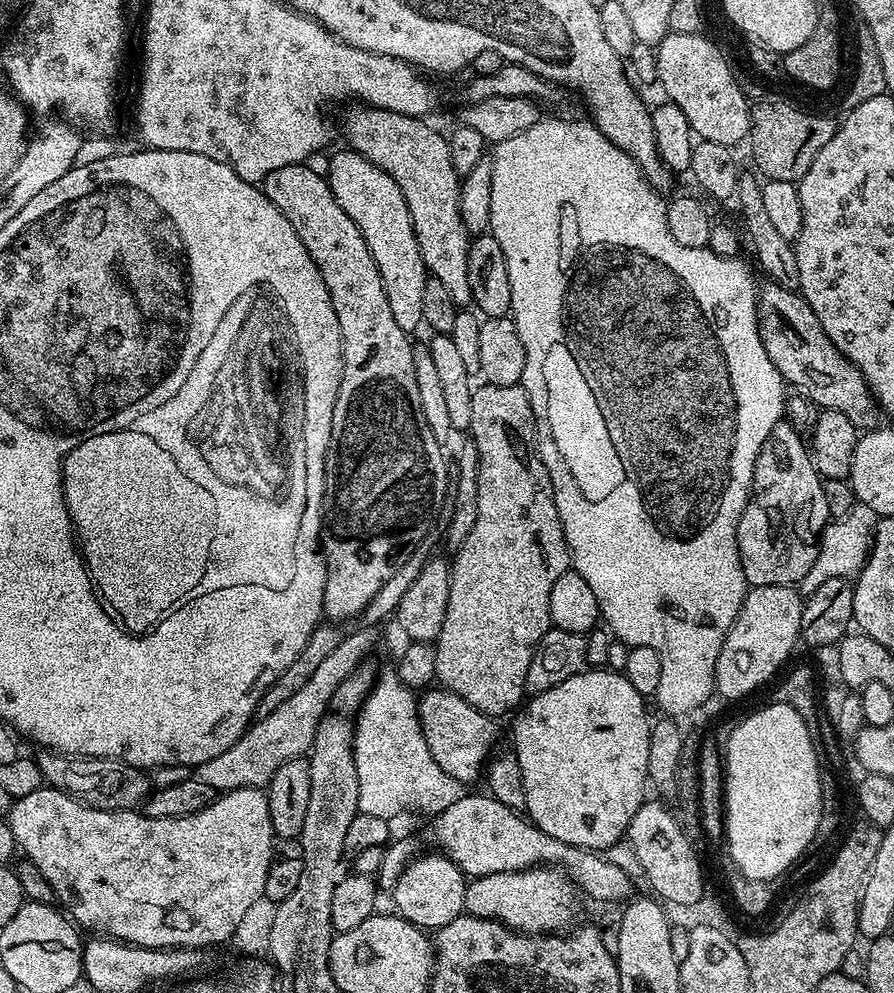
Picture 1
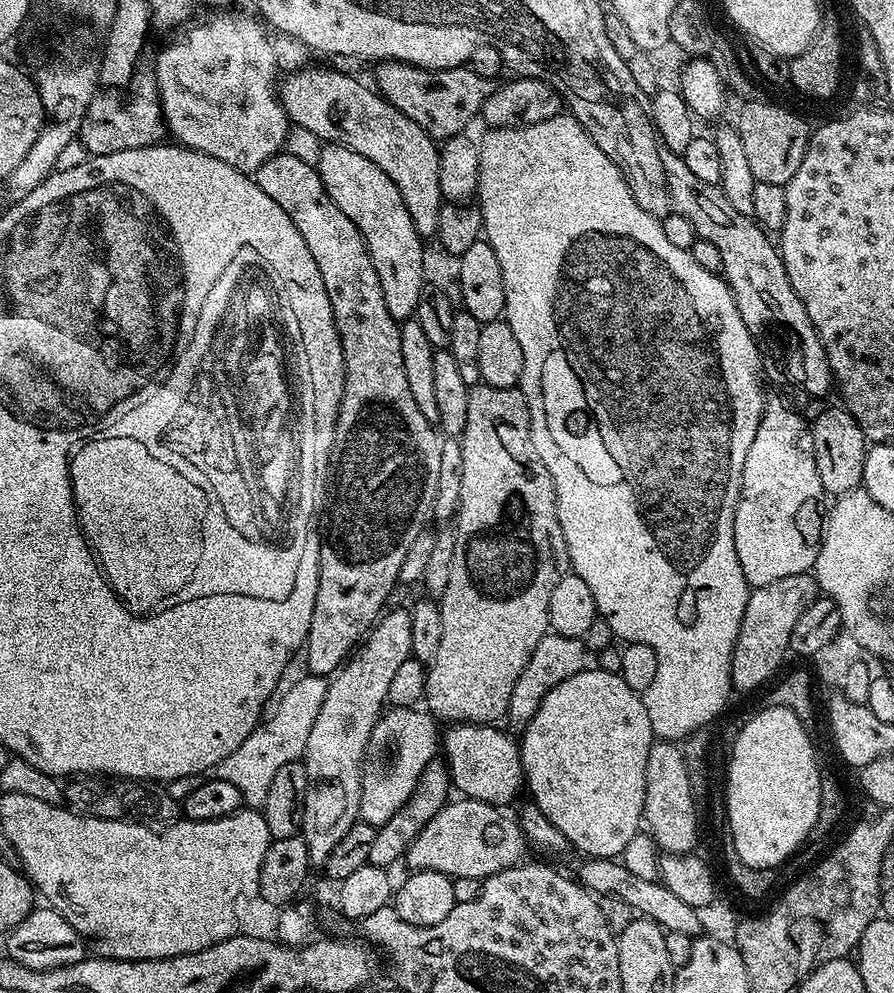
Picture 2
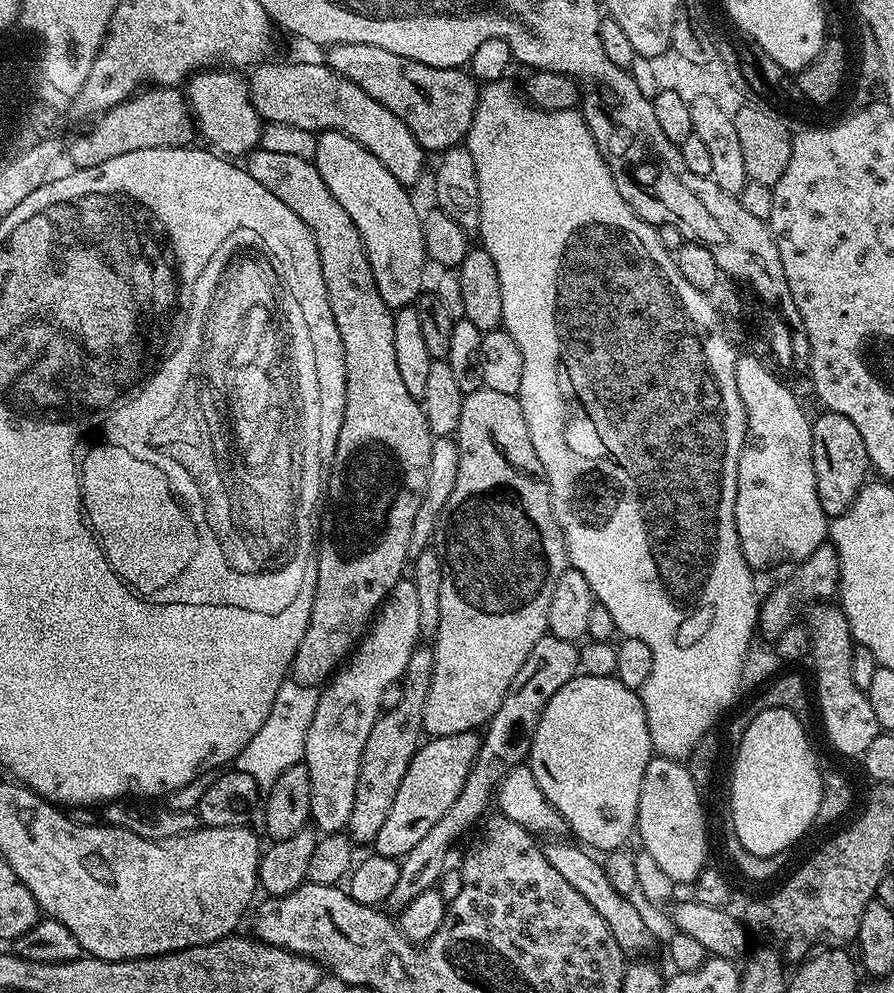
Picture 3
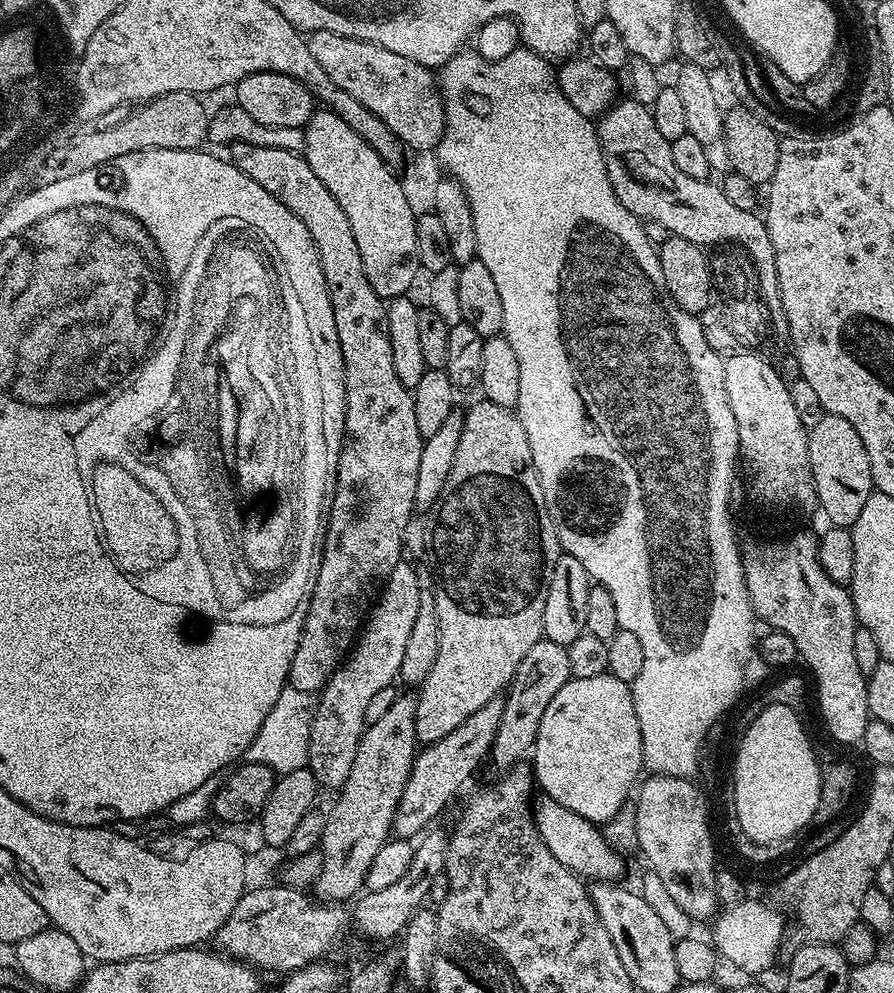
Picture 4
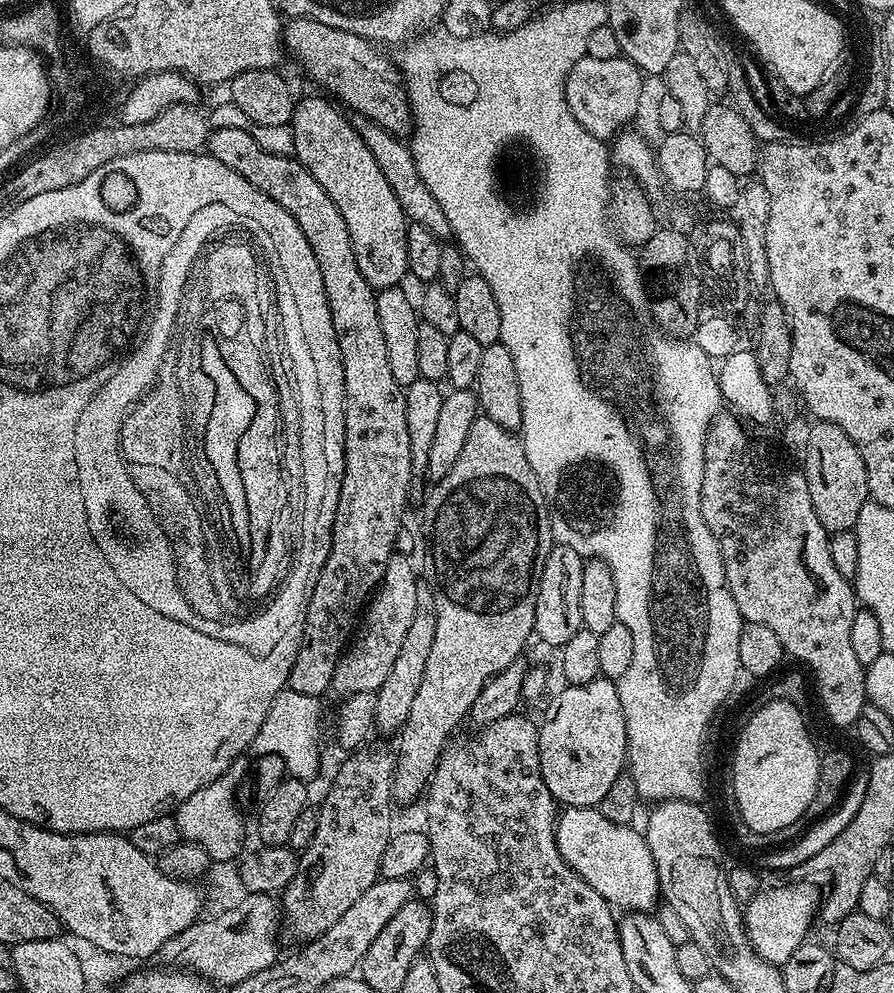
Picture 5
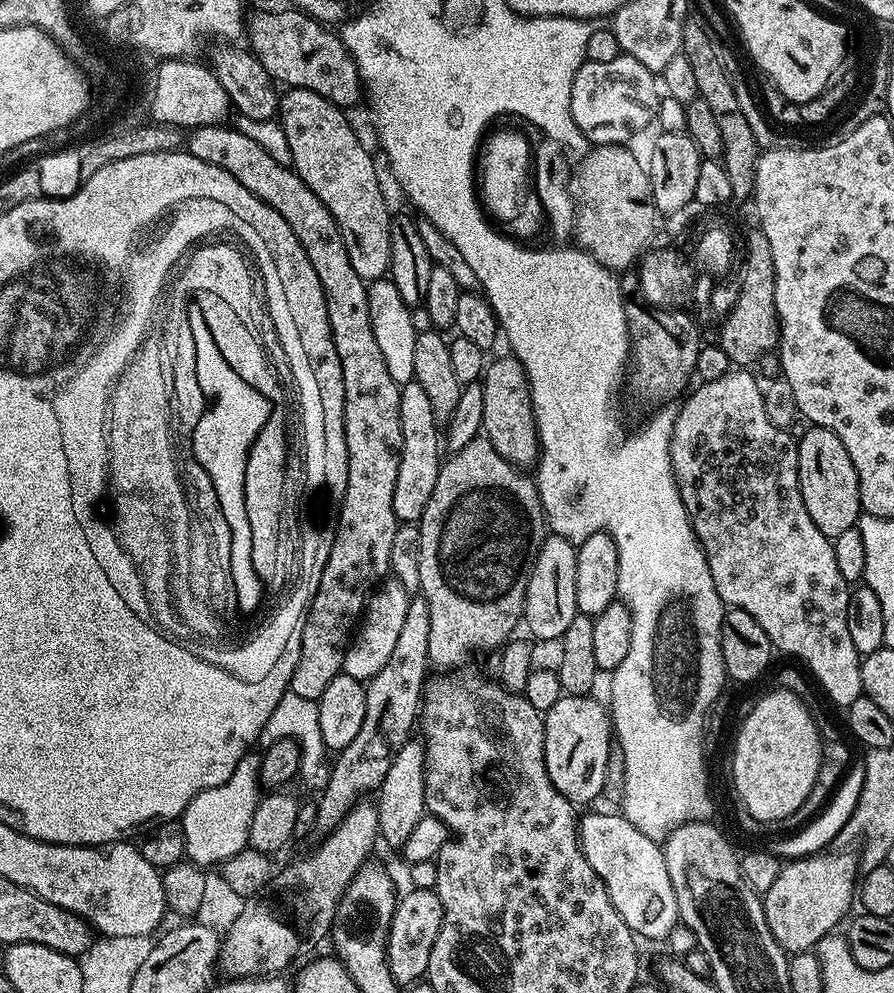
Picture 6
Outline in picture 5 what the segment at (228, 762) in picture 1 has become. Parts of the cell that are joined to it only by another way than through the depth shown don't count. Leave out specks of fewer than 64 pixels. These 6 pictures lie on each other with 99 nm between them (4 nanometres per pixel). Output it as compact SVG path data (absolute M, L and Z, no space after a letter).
M285 687L270 702L270 710L254 734L250 752L253 757L262 754L278 754L284 763L284 771L291 779L312 782L320 772L320 719L324 716L321 697L298 694L298 690Z

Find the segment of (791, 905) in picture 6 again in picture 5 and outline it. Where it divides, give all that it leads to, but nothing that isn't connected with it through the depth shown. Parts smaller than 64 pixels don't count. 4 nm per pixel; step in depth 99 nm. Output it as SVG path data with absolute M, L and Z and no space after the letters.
M795 882L780 884L777 888L765 887L761 892L743 905L744 928L752 943L752 948L762 959L782 966L798 950L800 944L809 939L812 919L817 919L822 903L822 892L815 883Z

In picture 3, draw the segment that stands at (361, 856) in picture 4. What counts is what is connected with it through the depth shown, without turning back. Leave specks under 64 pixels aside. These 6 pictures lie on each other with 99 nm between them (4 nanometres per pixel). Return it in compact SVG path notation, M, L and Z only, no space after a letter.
M417 646L410 654L410 662L402 677L402 702L398 702L398 706L381 711L380 717L370 730L370 738L366 738L358 770L358 782L354 790L354 810L350 814L346 829L347 835L351 836L357 845L371 845L378 830L382 830L382 822L386 822L386 814L390 814L390 805L394 803L394 794L398 794L398 786L402 786L402 778L406 778L406 770L425 735L424 703L426 694L430 694L433 670L433 649Z

